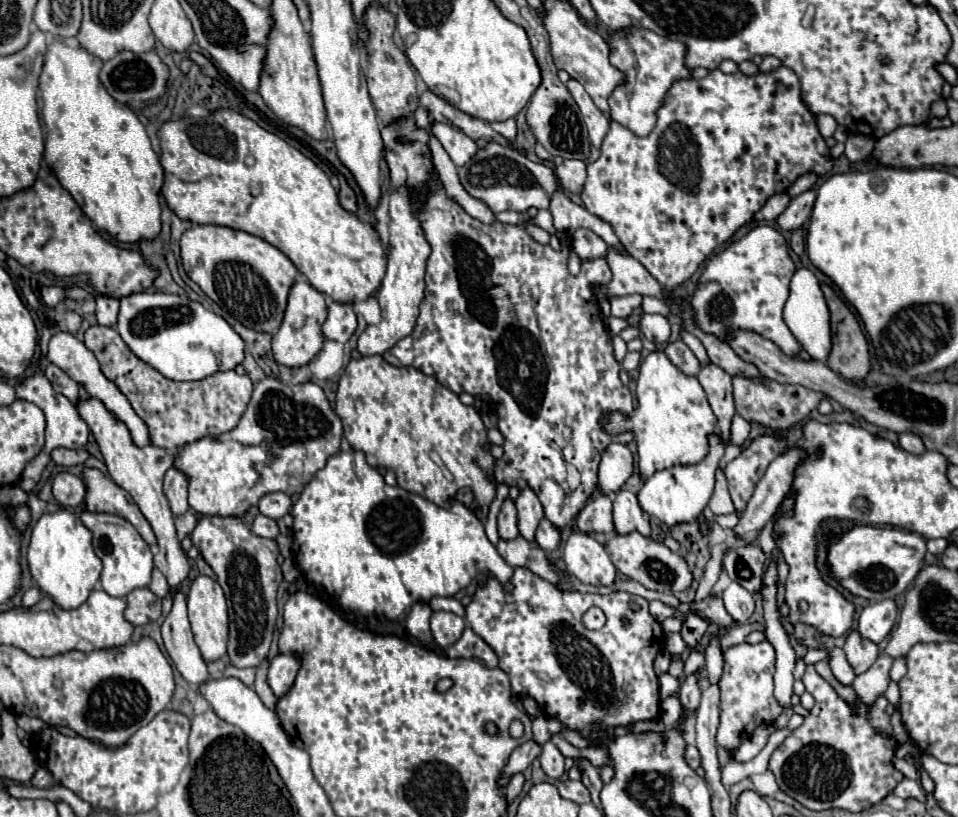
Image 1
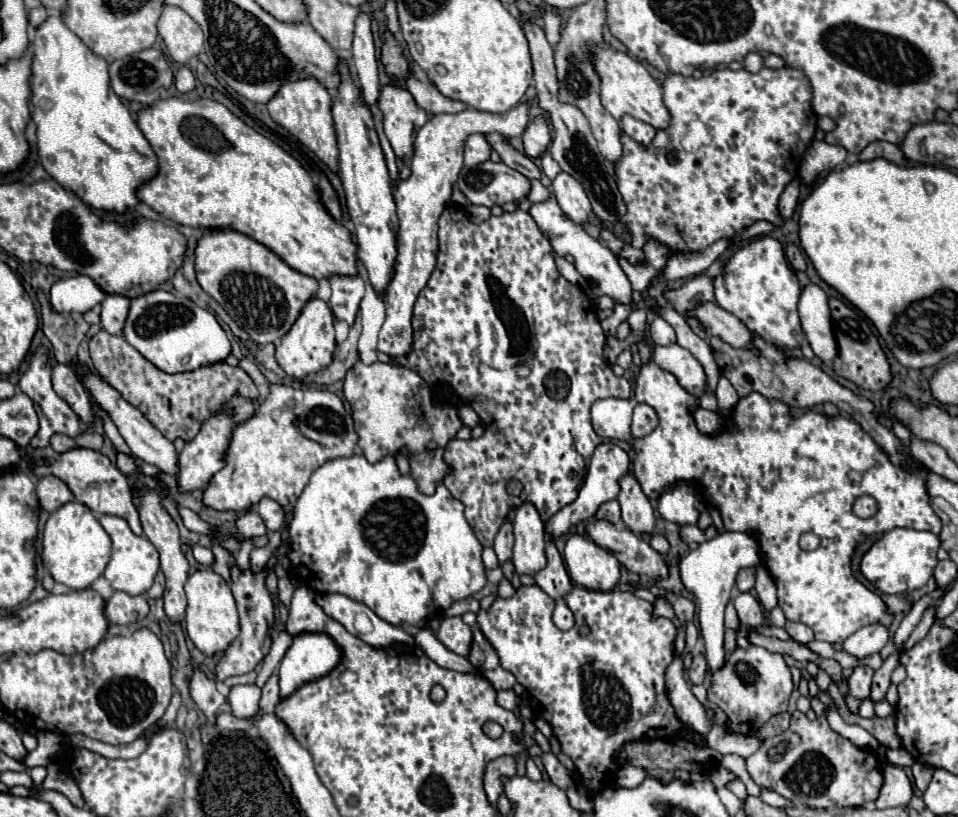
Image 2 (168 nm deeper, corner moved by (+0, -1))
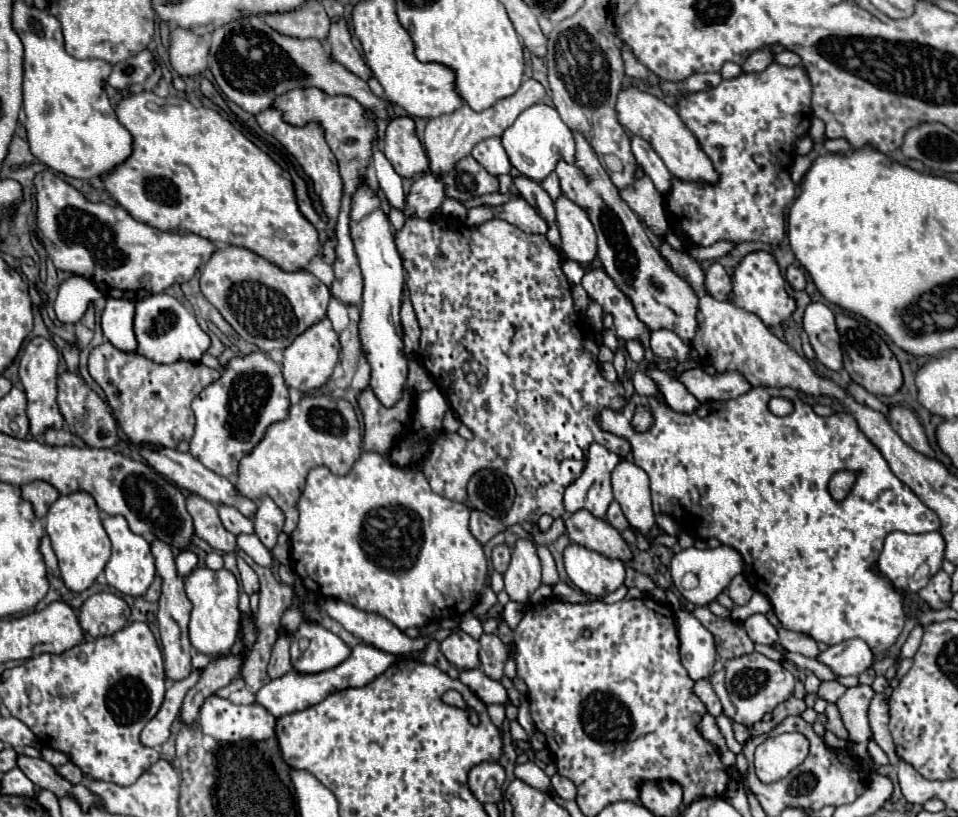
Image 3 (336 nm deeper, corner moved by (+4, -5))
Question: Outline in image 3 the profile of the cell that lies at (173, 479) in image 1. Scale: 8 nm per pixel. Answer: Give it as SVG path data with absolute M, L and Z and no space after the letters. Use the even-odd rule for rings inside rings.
M266 352L232 358L222 368L222 378L206 386L192 402L196 428L190 440L190 454L220 476L234 476L240 458L260 442L270 424L286 418L288 406L288 388L282 370Z

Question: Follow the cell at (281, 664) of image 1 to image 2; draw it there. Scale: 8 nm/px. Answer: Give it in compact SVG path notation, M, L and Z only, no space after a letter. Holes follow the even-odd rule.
M302 632L280 662L280 698L290 696L302 684L320 680L340 662L340 648L322 632Z

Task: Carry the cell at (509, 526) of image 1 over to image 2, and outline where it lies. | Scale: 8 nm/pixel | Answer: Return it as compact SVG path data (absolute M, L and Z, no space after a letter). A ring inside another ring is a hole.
M506 522L500 532L496 534L496 540L494 540L494 550L496 550L496 556L498 556L498 562L504 564L512 558L512 548L514 548L514 536L512 536L512 524Z

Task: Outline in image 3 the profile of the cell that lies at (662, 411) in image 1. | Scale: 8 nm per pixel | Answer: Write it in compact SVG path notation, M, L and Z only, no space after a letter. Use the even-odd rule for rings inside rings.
M752 388L734 400L702 404L692 414L674 412L662 394L634 394L622 410L600 410L598 424L604 432L630 442L634 464L650 478L656 514L668 514L684 532L690 534L692 530L694 538L718 538L722 544L732 546L742 554L746 564L744 576L754 590L770 598L772 608L786 630L804 632L828 646L850 638L862 638L874 654L884 654L896 642L904 628L902 598L884 576L870 572L870 568L878 560L882 542L890 532L936 532L940 530L940 520L890 472L888 462L868 438L864 438L848 412L824 418L804 404L792 388ZM774 396L790 400L794 412L788 416L774 416L768 408L770 398ZM638 404L648 404L654 412L654 426L644 434L634 432L630 426ZM840 470L854 472L856 482L850 494L842 502L836 502L828 492L828 482Z

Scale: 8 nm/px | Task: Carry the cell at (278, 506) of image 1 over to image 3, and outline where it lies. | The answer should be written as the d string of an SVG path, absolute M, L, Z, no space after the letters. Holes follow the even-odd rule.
M260 498L258 510L254 514L254 530L266 548L274 548L276 538L282 532L282 526L284 526L282 510L270 498Z

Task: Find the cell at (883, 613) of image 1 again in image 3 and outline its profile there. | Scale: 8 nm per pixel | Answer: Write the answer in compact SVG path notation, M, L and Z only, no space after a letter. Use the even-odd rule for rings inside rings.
M852 638L836 646L830 646L826 652L818 656L818 660L826 664L834 674L856 676L872 666L874 654L862 638Z

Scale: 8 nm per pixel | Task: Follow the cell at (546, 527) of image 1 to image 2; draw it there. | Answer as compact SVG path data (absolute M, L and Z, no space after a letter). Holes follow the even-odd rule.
M612 442L596 446L596 450L594 450L594 454L592 454L592 460L590 460L590 466L588 466L588 472L586 472L586 478L584 478L584 484L582 484L582 488L578 490L578 498L576 498L574 502L570 502L568 506L564 506L558 514L554 514L554 516L546 522L546 530L552 534L552 538L558 538L558 536L566 534L566 532L570 530L570 526L578 524L580 520L592 518L592 516L596 514L596 510L598 510L604 502L614 500L614 498L618 496L618 492L620 492L618 480L628 472L628 466L630 466L630 458L628 458L628 454L626 454L620 446L616 446L616 444L612 444Z

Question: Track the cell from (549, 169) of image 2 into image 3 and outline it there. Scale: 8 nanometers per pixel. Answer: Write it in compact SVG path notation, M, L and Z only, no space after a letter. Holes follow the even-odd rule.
M550 172L550 174L546 176L546 180L542 182L542 186L544 186L544 190L550 194L552 200L556 200L556 198L560 196L560 184L558 184L558 176L556 176L554 172Z

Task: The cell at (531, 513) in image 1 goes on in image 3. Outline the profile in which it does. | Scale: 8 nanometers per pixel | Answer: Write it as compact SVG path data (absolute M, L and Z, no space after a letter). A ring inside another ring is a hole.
M526 538L516 540L510 566L504 572L504 588L508 596L520 604L526 604L528 596L542 584L540 572L542 566L536 554L536 546Z

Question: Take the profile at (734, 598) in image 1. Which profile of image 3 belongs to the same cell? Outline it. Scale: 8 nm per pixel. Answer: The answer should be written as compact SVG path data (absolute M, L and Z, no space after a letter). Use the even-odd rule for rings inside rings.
M752 614L748 620L742 622L742 628L752 638L752 642L770 646L770 644L774 644L778 640L778 634L776 634L774 626L766 620L764 614Z

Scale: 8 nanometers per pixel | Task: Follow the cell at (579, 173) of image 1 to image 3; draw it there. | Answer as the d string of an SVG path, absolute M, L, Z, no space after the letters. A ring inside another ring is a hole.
M560 194L554 200L554 206L564 256L588 268L596 256L596 232L592 222L584 210L576 206L566 194Z

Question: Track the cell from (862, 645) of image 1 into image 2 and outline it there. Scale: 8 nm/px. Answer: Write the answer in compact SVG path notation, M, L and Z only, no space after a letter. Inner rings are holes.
M856 666L854 674L848 678L848 690L846 690L844 698L846 698L846 706L852 710L852 714L858 714L860 704L870 698L872 674L874 674L874 670L870 666Z

